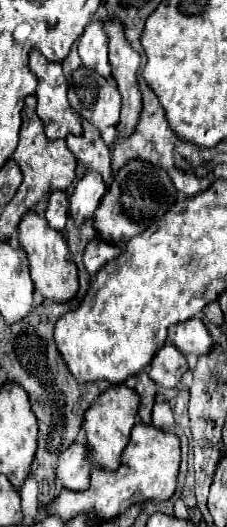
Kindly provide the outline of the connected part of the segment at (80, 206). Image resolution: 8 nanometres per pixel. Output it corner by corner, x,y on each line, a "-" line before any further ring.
86,171
86,175
78,181
74,195
70,197
70,215
74,217
74,221
82,223
86,219
92,219
104,193
106,193
106,185
102,175
96,175
94,171

